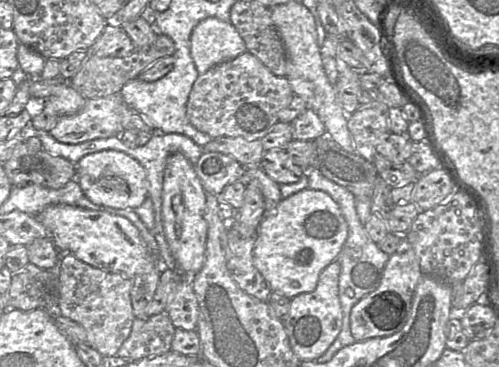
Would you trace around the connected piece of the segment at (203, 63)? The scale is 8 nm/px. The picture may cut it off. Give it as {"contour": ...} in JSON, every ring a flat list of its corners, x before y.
{"contour":[[215,17,199,22,190,37,190,52,199,75,246,51,245,43,233,24]]}

